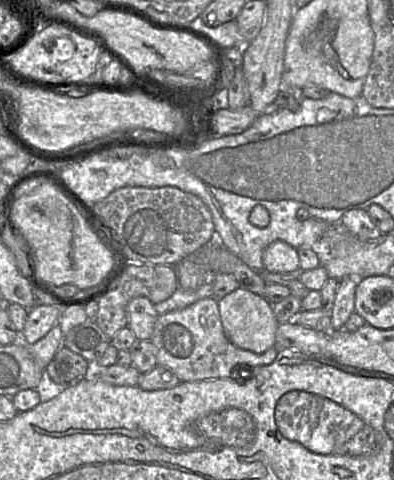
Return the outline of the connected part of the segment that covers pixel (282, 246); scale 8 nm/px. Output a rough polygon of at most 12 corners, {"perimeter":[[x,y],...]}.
{"perimeter":[[274,241],[263,252],[270,273],[299,273],[298,251]]}

